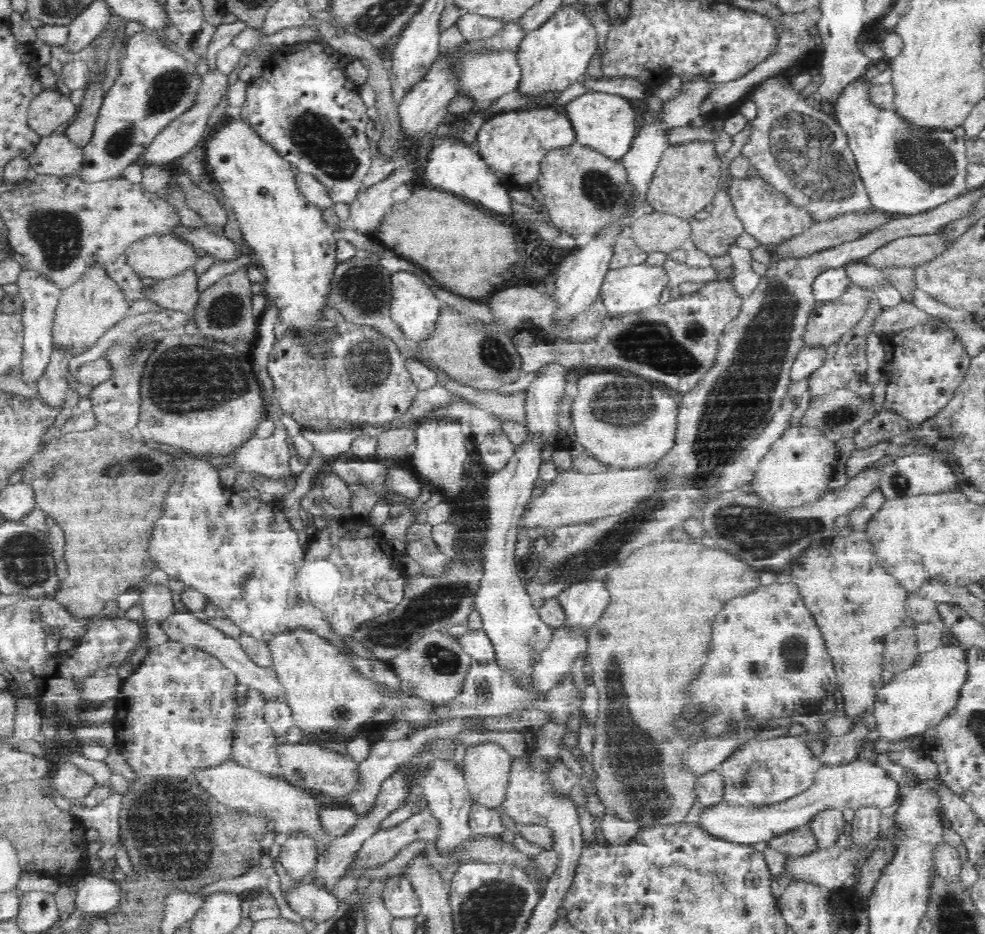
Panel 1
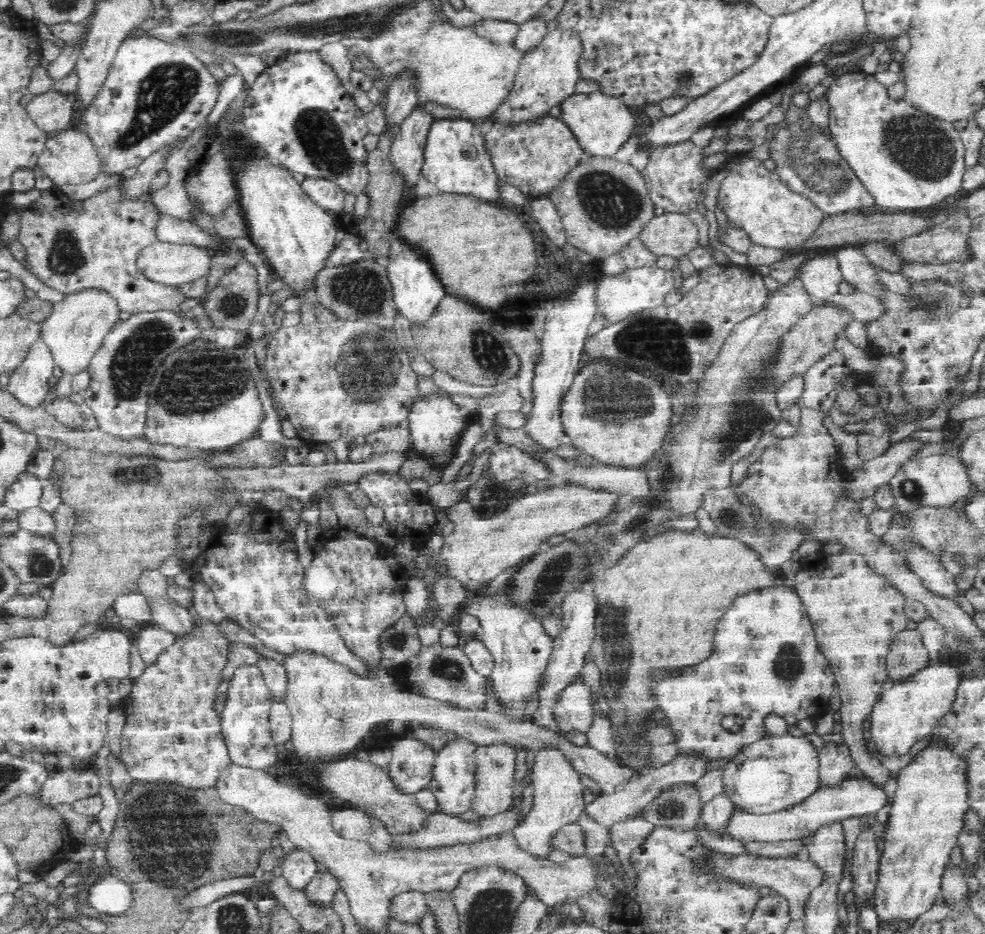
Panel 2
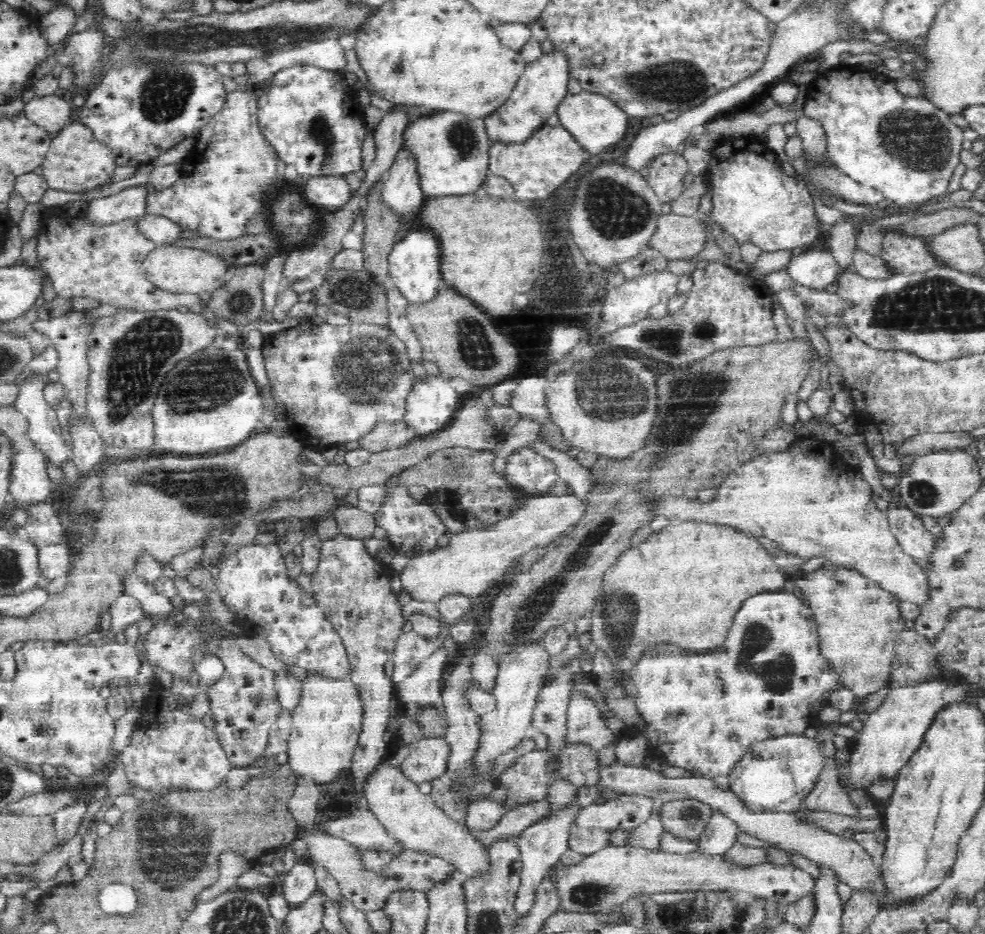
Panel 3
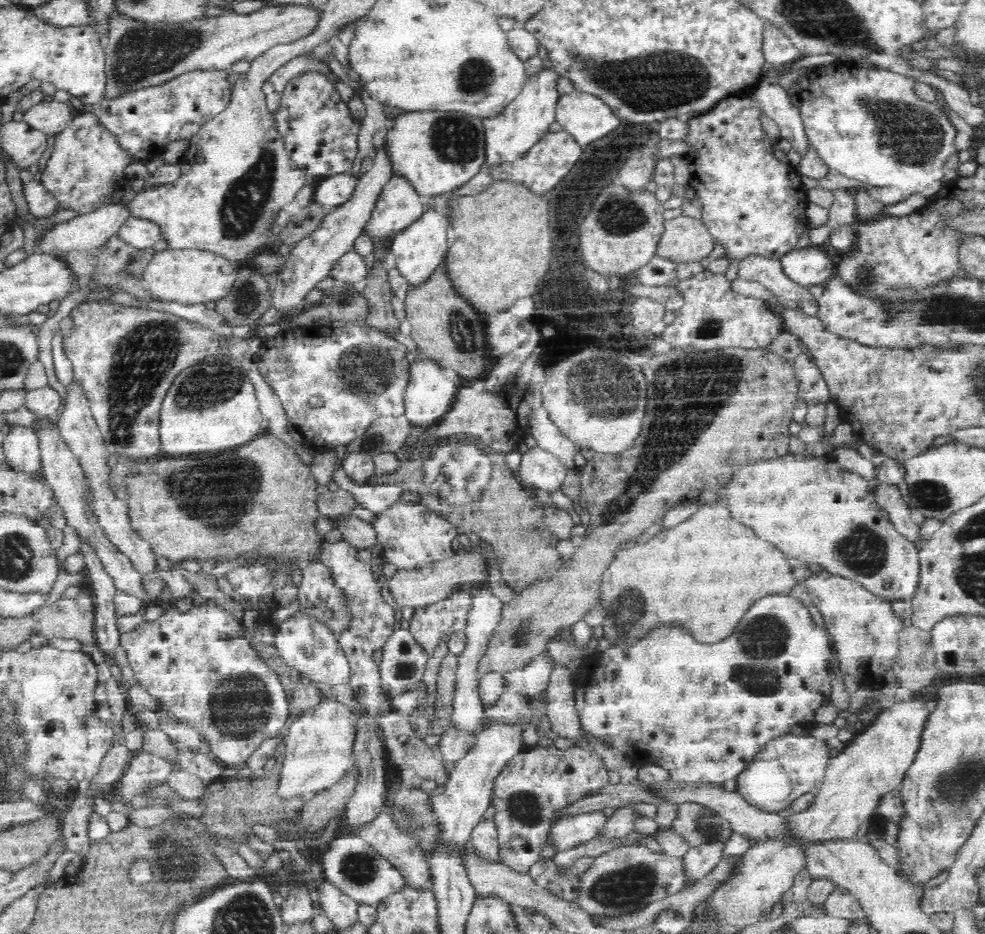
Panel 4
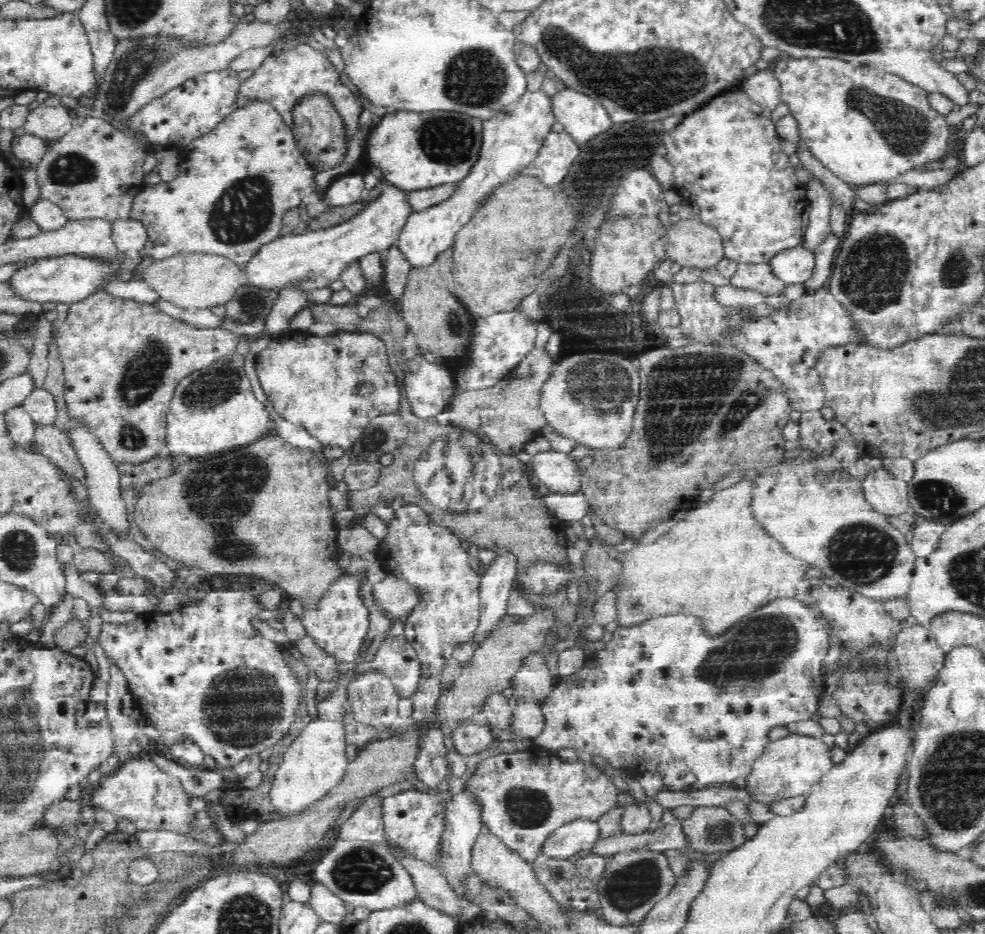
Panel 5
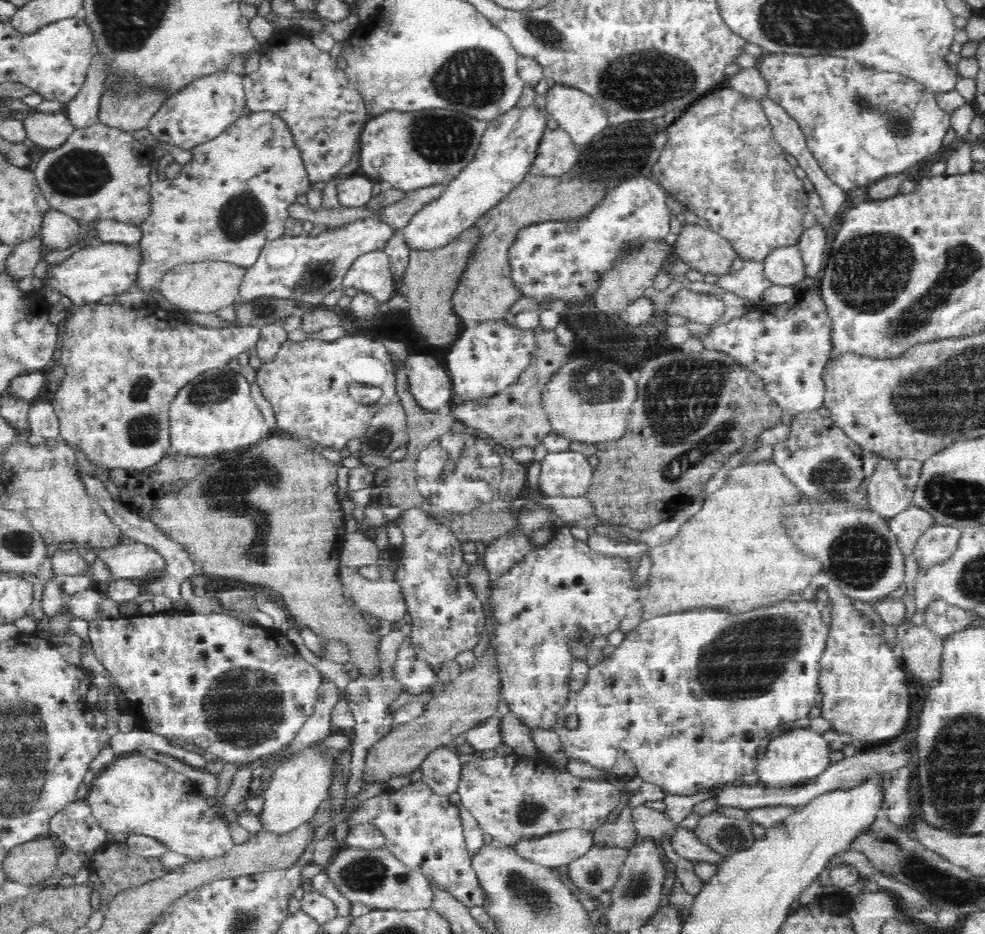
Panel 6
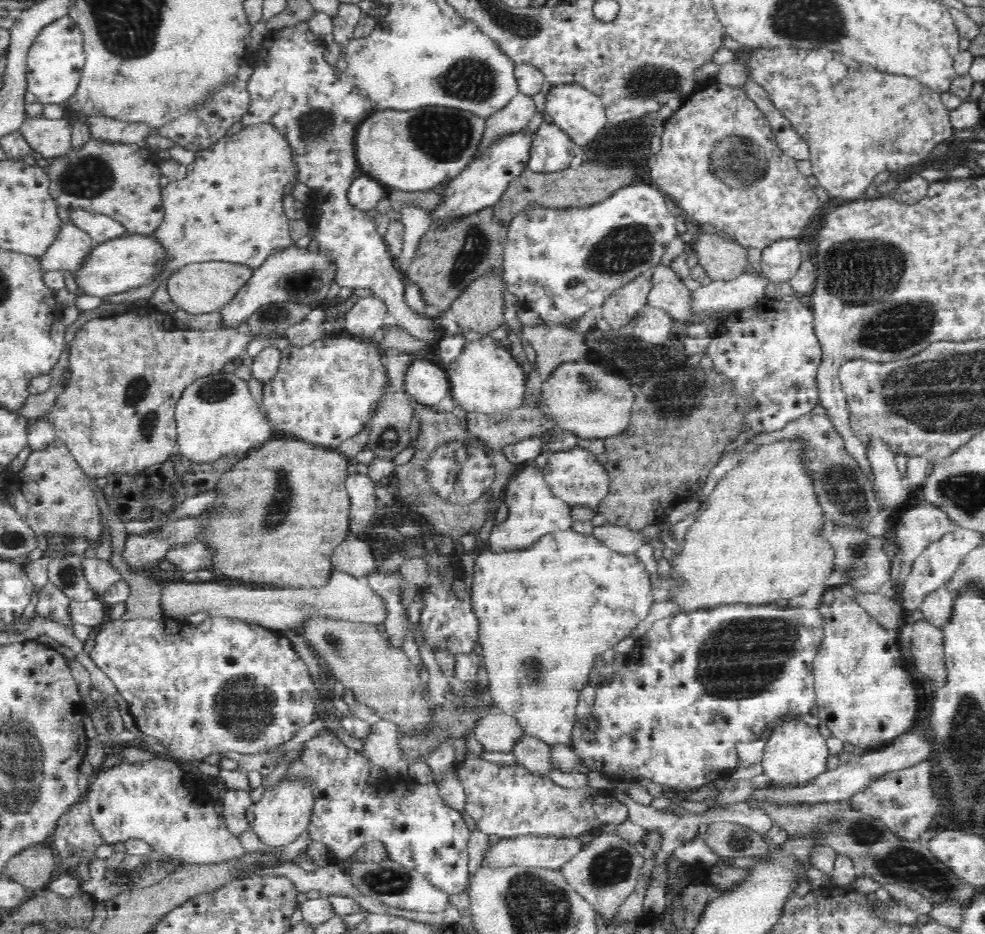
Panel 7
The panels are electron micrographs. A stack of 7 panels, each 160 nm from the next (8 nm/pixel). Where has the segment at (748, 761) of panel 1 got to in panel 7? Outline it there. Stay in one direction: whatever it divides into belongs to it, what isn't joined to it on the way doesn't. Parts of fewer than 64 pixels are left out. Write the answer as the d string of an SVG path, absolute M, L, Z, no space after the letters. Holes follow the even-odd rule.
M792 720L775 724L761 758L763 773L768 776L768 784L776 784L782 788L796 788L808 784L810 779L826 770L828 758L826 740L818 731L801 720Z

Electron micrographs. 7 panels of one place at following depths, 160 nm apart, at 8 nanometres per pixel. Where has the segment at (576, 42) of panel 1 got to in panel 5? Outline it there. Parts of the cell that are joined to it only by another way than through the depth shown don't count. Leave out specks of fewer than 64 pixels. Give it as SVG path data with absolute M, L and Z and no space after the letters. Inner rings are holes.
M540 88L534 92L527 90L497 116L484 121L480 157L471 168L471 172L458 183L459 192L438 206L420 212L414 211L401 230L396 247L406 257L406 263L411 268L427 268L434 264L442 252L449 250L454 244L454 235L470 220L483 198L495 187L521 175L523 168L535 160L552 131L555 119L552 97Z

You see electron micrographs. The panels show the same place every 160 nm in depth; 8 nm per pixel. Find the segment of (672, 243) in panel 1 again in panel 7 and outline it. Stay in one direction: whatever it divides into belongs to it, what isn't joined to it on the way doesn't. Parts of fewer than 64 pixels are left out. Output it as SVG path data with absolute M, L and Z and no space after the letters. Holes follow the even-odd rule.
M697 233L690 250L694 252L698 265L713 280L729 281L747 270L748 252L736 241L725 240L719 233Z

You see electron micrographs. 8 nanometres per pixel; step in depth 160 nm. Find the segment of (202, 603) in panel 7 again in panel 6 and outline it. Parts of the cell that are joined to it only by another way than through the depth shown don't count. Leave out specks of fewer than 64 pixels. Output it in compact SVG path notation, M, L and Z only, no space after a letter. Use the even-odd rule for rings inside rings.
M340 566L342 586L347 603L354 603L358 611L393 624L402 623L407 614L407 604L396 581L368 580L357 570Z

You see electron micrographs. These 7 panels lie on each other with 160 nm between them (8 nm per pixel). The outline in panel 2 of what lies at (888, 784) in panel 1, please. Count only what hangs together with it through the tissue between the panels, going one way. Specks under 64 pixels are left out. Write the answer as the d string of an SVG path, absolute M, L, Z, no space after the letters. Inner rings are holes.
M852 771L841 783L818 787L814 794L802 802L770 814L758 814L734 809L725 826L725 833L742 843L775 843L811 837L823 824L842 821L854 816L875 814L889 804L888 792L882 785L874 783L862 772Z

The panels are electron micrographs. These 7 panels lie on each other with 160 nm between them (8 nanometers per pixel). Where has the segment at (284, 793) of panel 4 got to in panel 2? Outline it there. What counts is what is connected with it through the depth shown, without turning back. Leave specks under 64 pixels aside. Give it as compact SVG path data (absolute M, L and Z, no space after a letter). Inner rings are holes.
M296 649L284 658L287 685L283 701L290 709L293 720L291 741L294 754L301 764L333 761L346 756L355 748L360 748L362 739L371 728L380 722L393 720L406 722L409 730L413 728L434 728L455 733L458 738L476 746L508 744L522 746L538 751L544 748L559 750L580 774L586 774L607 789L629 781L632 771L598 749L584 745L576 746L561 732L546 726L524 722L512 718L510 714L498 714L482 709L463 709L453 707L447 702L434 700L403 689L403 682L396 680L382 684L378 680L357 676L344 664L332 661L310 649Z

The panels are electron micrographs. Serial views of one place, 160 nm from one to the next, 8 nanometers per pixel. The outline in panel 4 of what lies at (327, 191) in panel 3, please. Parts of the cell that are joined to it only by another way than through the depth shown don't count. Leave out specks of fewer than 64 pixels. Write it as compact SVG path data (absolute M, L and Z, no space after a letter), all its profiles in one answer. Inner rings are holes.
M351 172L316 179L312 202L332 209L340 206L352 196L356 182L358 179Z

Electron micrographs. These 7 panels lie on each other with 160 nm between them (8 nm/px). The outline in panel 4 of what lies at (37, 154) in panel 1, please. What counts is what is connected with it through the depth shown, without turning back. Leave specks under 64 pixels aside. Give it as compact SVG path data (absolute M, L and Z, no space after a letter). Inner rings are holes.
M84 113L56 135L52 156L42 172L41 184L54 196L62 209L86 214L100 205L112 203L111 195L120 180L126 178L125 168L132 163L130 156L118 147L114 137L100 124L94 114Z

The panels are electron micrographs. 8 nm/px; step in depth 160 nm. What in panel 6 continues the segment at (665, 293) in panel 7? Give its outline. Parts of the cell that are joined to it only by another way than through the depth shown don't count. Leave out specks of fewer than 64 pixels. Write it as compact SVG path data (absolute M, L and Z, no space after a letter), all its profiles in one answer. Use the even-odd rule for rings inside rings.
M683 287L673 297L669 311L700 324L714 324L723 313L723 302L712 294Z

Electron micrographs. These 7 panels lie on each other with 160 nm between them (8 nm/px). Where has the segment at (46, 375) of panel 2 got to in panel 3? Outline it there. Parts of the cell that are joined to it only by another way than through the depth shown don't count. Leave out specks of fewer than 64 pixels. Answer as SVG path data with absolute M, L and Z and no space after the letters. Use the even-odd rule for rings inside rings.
M34 373L21 381L14 406L30 421L30 440L52 464L62 468L72 459L72 446L66 445L56 411L46 401L44 388L48 382L42 376Z

